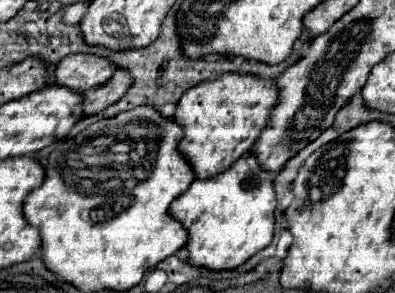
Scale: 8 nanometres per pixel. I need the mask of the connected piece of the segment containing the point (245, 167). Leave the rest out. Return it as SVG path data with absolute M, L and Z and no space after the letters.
M244 154L228 170L216 178L194 180L190 188L178 196L170 214L188 230L188 260L196 266L212 270L232 270L252 258L258 250L272 242L276 212L274 174L262 170L254 154Z

